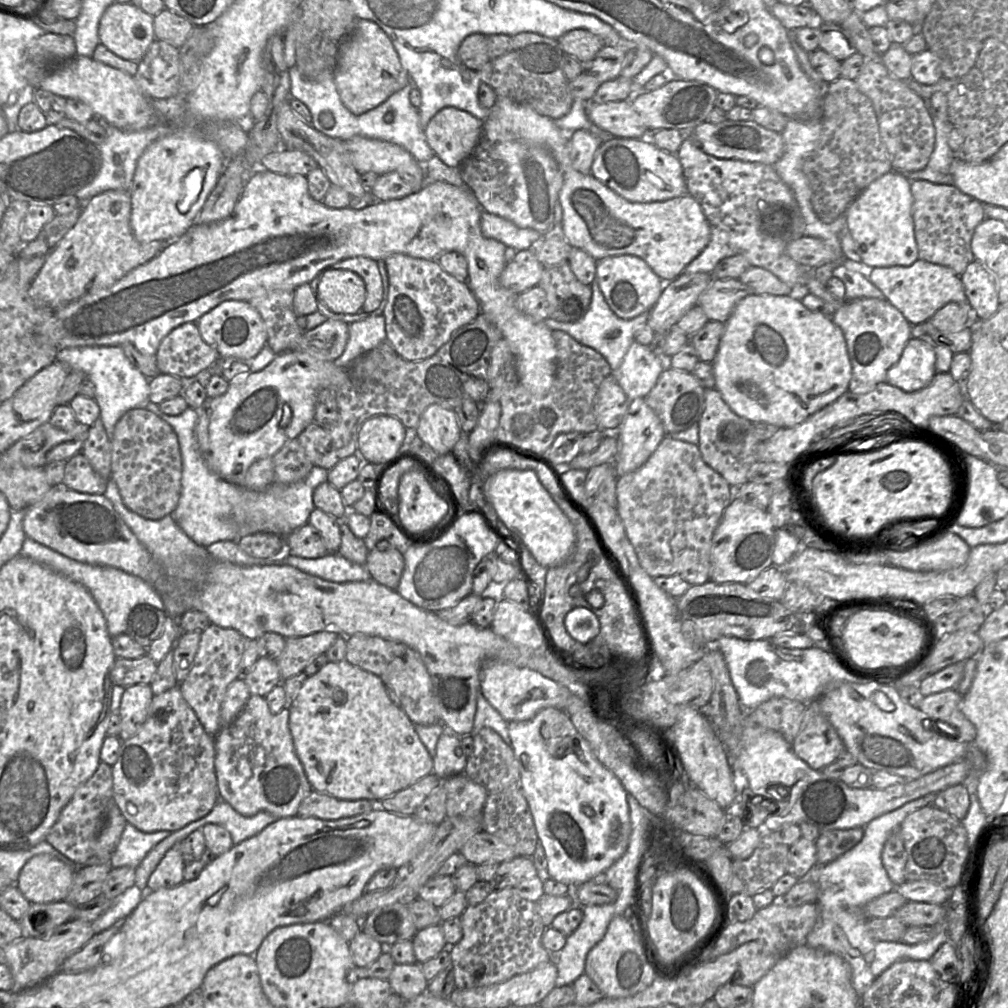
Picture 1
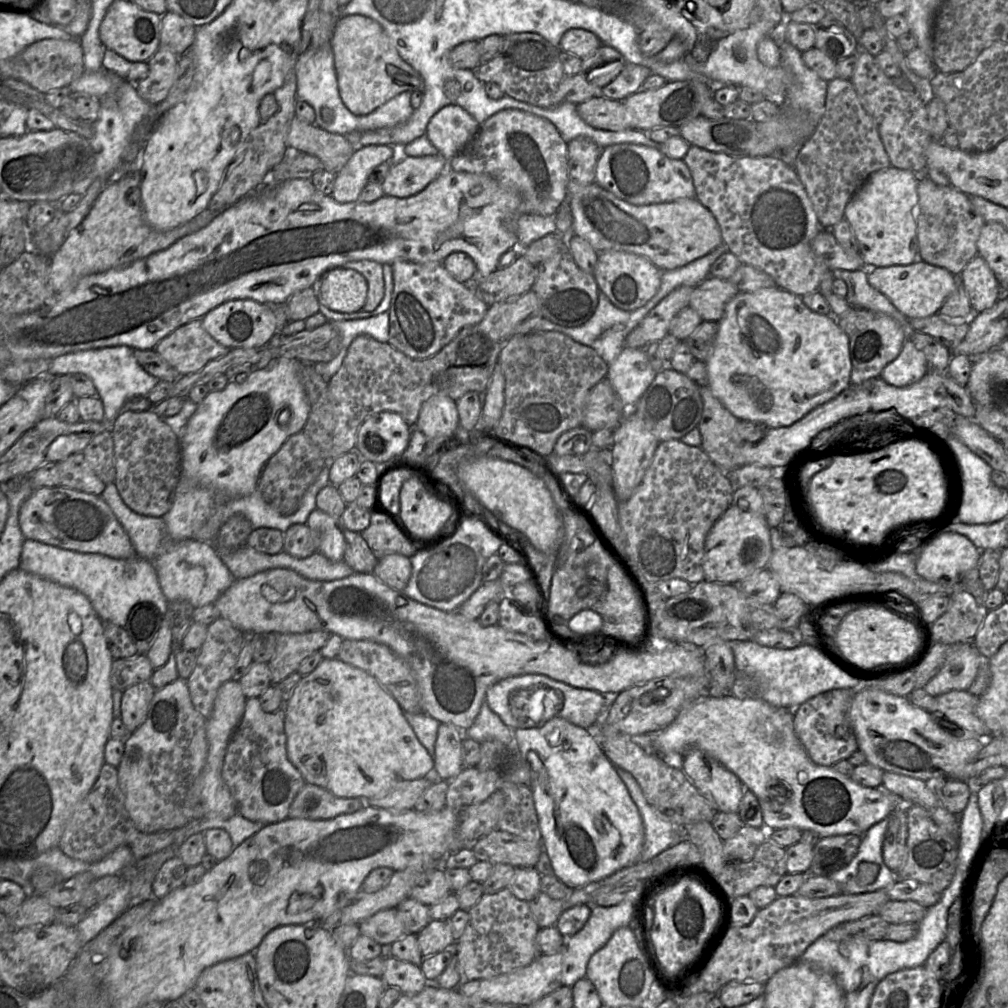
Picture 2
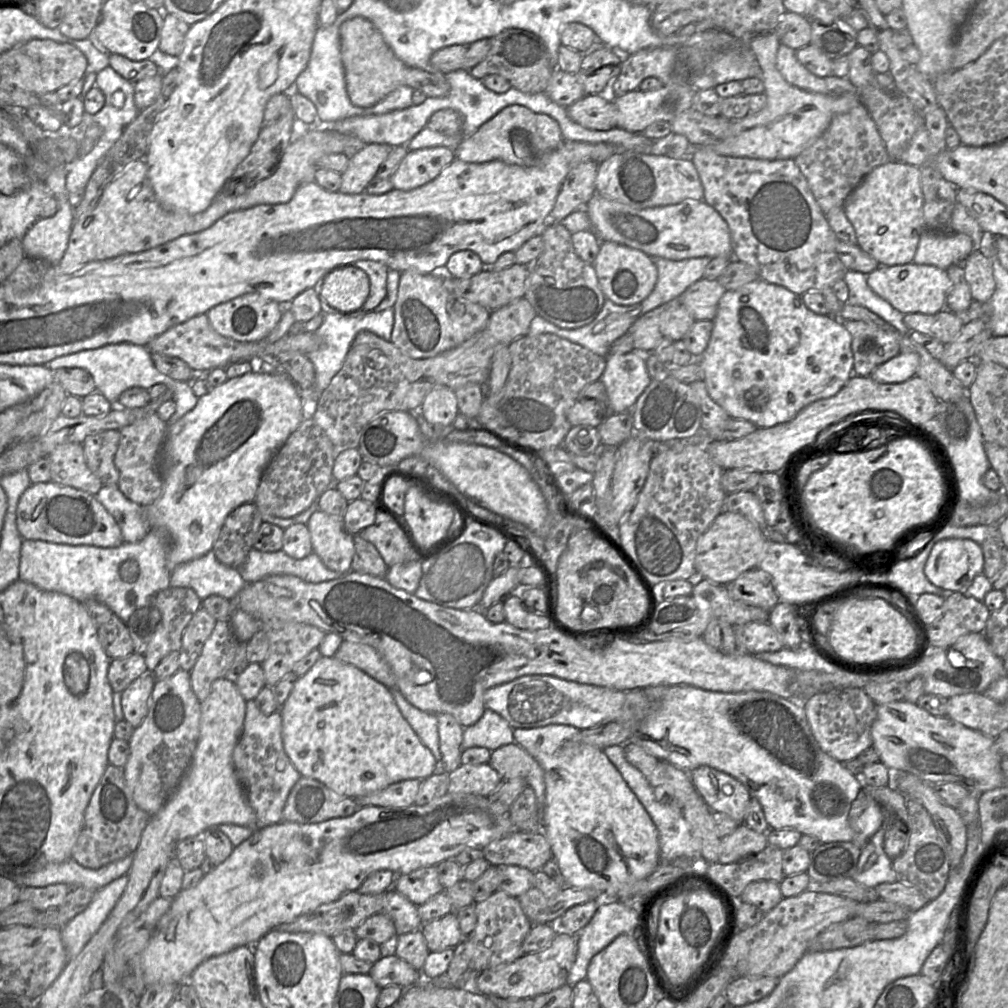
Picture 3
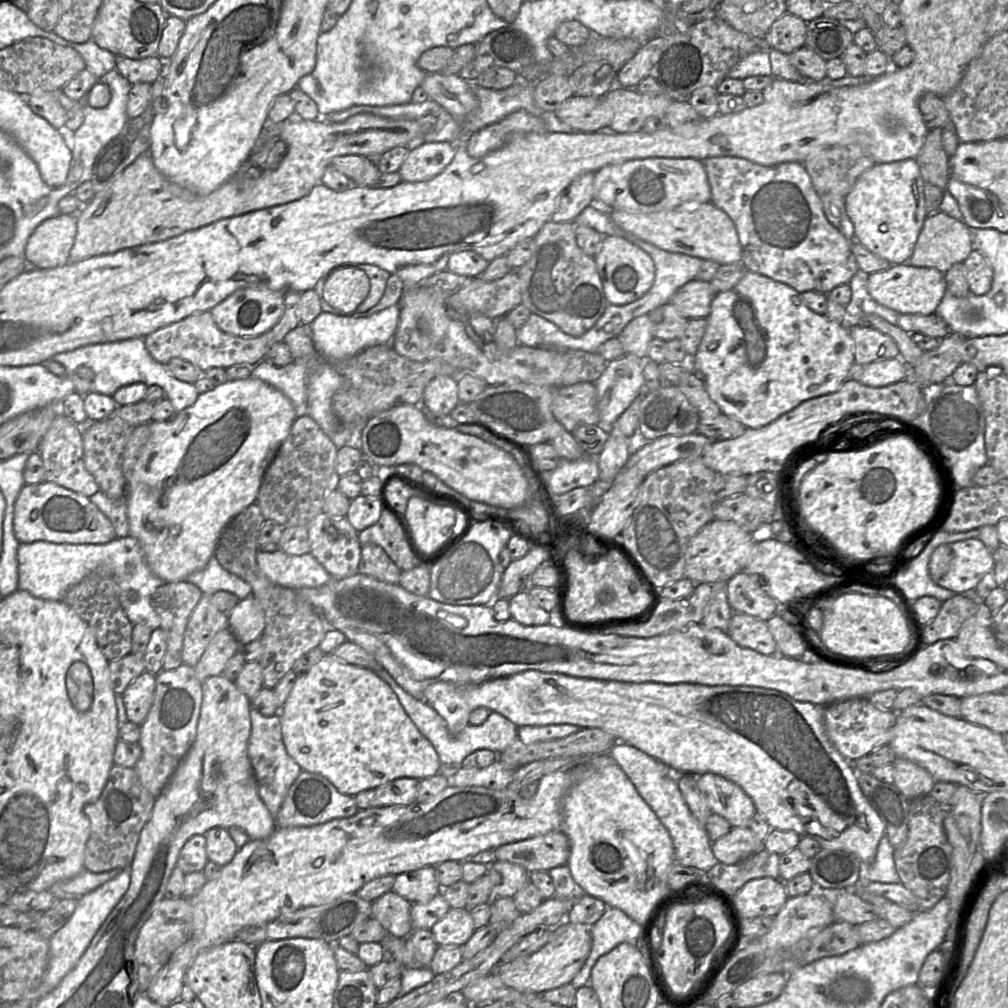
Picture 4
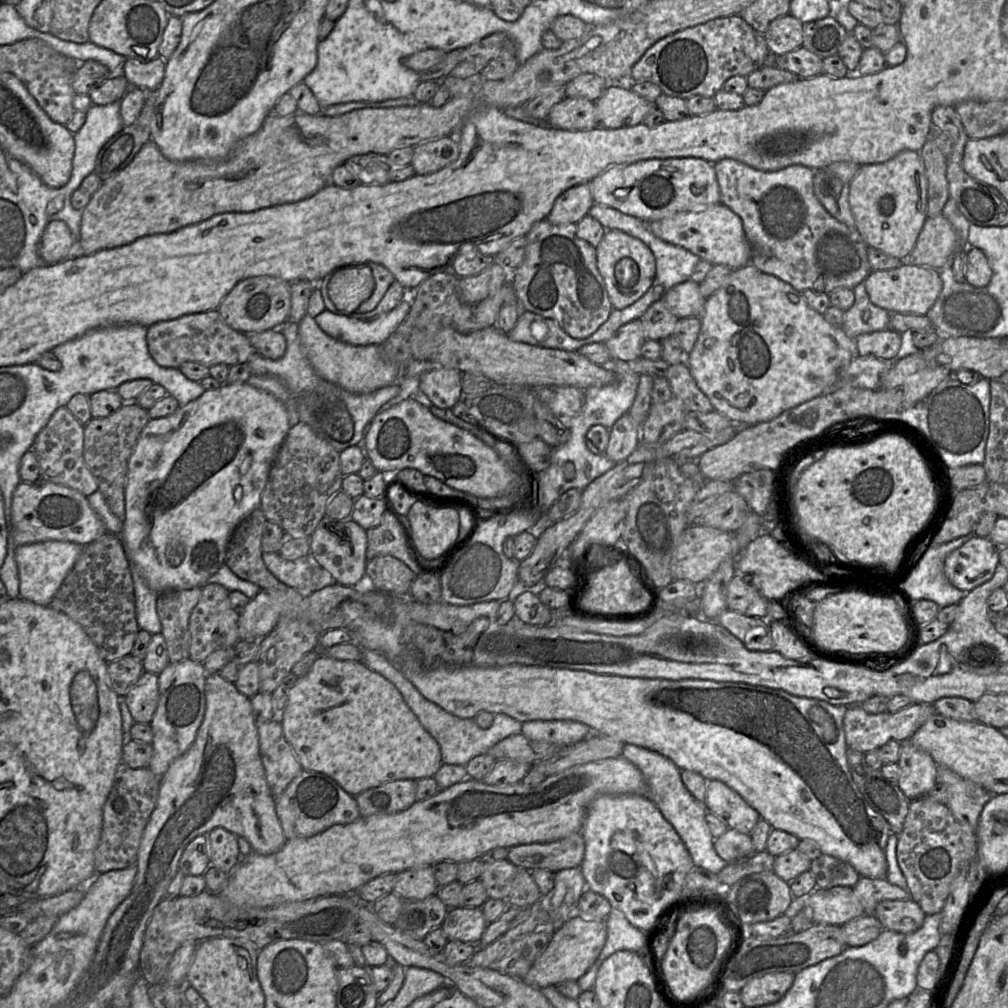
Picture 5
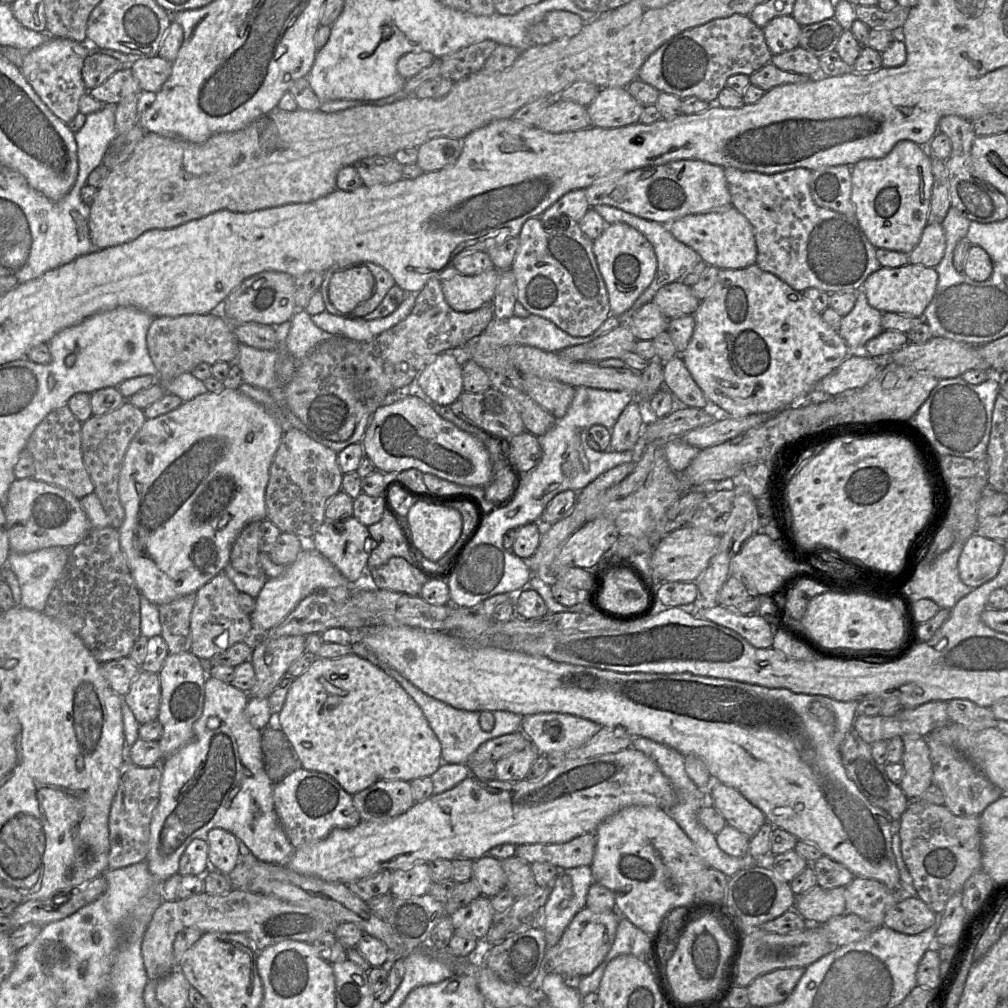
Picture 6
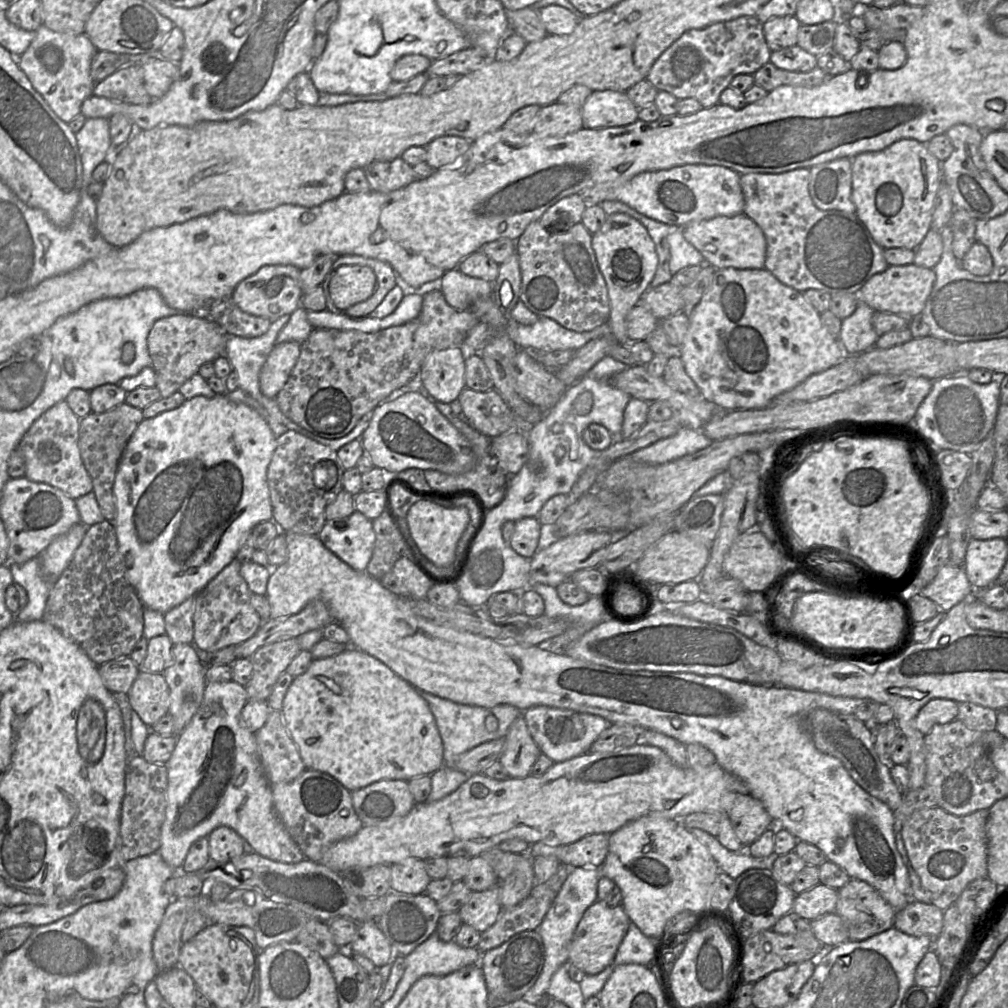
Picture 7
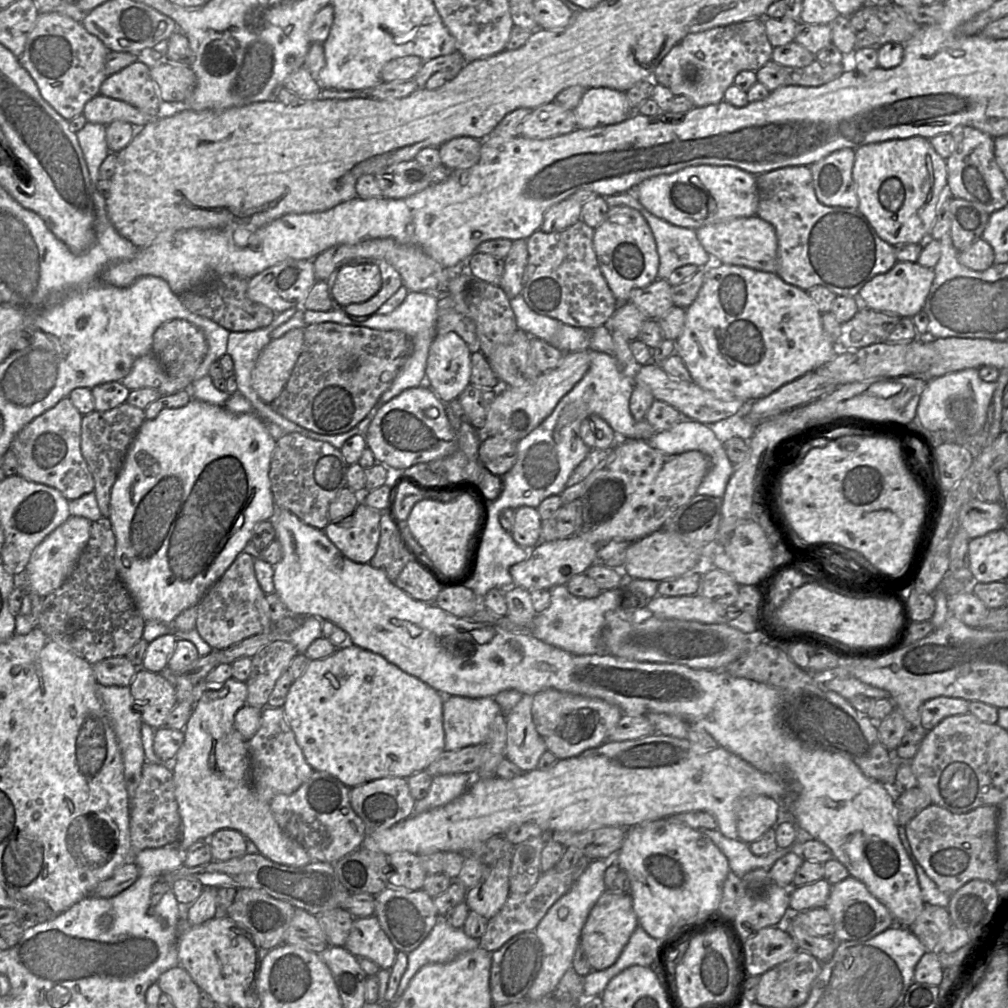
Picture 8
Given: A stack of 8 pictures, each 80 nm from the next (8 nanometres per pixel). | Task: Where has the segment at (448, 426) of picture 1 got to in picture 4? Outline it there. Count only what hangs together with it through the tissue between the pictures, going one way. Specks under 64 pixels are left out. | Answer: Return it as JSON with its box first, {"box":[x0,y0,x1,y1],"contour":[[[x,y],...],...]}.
{"box":[423,376,459,415],"contour":[[[436,376],[424,390],[423,404],[435,415],[450,415],[459,402],[457,377]]]}

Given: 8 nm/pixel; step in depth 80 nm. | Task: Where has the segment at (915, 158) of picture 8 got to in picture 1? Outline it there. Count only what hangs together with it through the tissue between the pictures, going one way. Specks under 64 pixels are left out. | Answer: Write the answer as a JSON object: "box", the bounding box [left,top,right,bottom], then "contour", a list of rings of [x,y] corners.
{"box":[845,170,918,268],"contour":[[[892,170],[871,182],[845,212],[846,229],[855,241],[864,268],[910,266],[918,258],[912,217],[911,181]]]}

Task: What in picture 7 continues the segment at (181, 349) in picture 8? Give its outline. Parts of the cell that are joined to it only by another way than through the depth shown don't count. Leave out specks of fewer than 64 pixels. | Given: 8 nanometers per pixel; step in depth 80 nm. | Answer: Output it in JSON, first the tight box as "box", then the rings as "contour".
{"box":[147,314,227,398],"contour":[[[178,314],[157,320],[151,328],[147,344],[156,374],[156,388],[161,398],[171,396],[208,362],[225,356],[227,334],[207,316]]]}

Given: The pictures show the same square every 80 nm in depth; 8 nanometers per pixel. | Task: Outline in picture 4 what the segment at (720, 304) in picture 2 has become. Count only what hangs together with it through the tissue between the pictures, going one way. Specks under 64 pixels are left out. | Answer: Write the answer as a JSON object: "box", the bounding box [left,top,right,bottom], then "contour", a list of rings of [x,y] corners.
{"box":[669,278,716,320],"contour":[[[695,278],[679,288],[669,303],[688,320],[707,318],[715,295],[716,292],[709,282]]]}

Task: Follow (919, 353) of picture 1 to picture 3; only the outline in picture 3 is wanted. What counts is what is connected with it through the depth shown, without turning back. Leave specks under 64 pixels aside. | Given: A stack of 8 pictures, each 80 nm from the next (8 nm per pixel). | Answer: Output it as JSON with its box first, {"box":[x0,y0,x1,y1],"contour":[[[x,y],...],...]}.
{"box":[870,352,919,383],"contour":[[[900,352],[876,367],[870,377],[880,383],[903,383],[917,373],[919,358],[914,353]]]}

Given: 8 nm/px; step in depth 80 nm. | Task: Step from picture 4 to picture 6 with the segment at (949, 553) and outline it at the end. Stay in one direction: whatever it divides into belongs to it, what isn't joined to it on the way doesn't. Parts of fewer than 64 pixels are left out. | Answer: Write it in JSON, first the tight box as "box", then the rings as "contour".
{"box":[958,534,1006,589],"contour":[[[973,534],[964,544],[958,560],[960,579],[976,589],[998,574],[1006,550],[1003,543],[980,534]]]}

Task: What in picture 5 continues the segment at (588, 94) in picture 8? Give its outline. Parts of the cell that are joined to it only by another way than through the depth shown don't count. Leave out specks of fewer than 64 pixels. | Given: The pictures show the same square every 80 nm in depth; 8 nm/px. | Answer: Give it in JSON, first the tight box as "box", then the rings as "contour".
{"box":[595,83,655,129],"contour":[[[610,83],[595,103],[600,126],[611,129],[640,124],[655,108],[655,103],[636,94],[627,83]]]}

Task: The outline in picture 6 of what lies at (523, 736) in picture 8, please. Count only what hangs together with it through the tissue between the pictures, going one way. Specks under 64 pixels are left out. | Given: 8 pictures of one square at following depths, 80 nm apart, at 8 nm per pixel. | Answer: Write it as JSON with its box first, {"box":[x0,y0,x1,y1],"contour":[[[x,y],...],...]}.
{"box":[495,745,540,782],"contour":[[[533,745],[507,755],[497,762],[495,779],[499,781],[519,782],[525,779],[530,767],[540,753]]]}

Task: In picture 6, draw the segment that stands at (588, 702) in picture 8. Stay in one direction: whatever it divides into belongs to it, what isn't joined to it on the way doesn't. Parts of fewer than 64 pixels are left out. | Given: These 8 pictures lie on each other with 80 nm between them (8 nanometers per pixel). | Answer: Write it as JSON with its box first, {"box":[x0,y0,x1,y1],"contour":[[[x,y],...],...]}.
{"box":[521,713,602,755],"contour":[[[538,713],[522,717],[521,731],[540,755],[564,753],[587,742],[602,726],[565,713]]]}

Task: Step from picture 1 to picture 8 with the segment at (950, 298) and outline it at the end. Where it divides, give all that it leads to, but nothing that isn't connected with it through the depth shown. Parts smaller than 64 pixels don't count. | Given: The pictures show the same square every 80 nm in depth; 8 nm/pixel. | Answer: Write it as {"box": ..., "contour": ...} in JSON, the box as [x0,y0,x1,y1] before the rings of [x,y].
{"box":[857,261,935,318],"contour":[[[897,261],[891,270],[868,281],[859,291],[857,298],[863,307],[901,318],[913,318],[924,309],[934,279],[935,272],[932,268],[918,262]]]}

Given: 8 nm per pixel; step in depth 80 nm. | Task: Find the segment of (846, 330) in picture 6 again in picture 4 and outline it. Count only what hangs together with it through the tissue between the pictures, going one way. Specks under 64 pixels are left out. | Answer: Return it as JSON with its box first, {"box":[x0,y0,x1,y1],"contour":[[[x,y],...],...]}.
{"box":[846,272,899,325],"contour":[[[859,272],[856,273],[852,279],[849,282],[849,285],[852,290],[852,298],[849,304],[846,307],[846,313],[847,313],[847,325],[855,325],[855,324],[864,324],[863,323],[863,317],[868,314],[878,314],[885,320],[887,320],[889,323],[893,325],[897,325],[899,313],[893,309],[890,309],[877,301],[873,299],[873,297],[870,295],[867,287],[867,276],[869,274],[864,274]]]}

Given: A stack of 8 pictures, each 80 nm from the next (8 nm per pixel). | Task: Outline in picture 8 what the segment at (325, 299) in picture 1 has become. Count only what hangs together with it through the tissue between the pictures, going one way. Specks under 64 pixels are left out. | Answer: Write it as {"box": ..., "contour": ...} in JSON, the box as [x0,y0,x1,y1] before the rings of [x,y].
{"box":[332,263,381,305],"contour":[[[346,263],[340,267],[332,293],[342,305],[360,303],[373,297],[381,287],[379,267],[372,263]]]}

